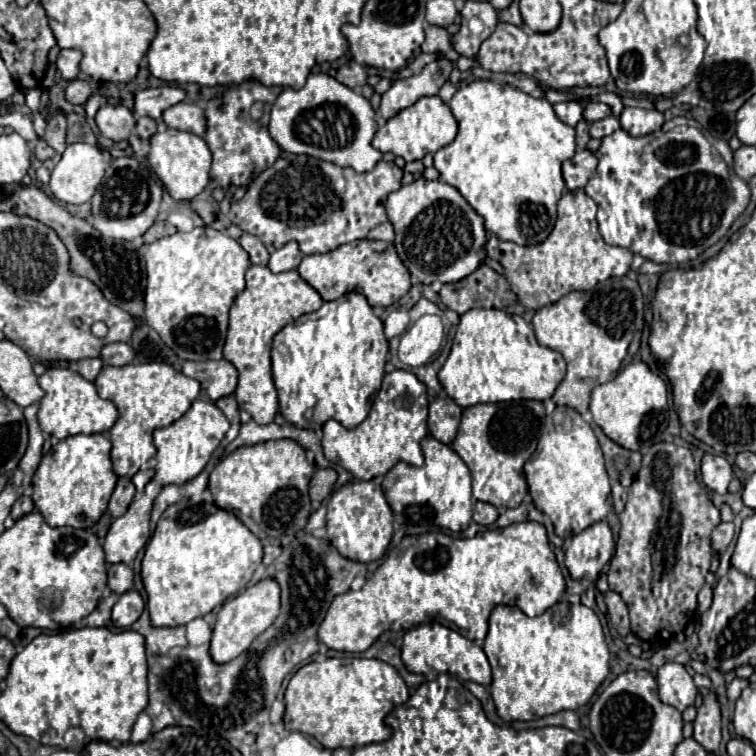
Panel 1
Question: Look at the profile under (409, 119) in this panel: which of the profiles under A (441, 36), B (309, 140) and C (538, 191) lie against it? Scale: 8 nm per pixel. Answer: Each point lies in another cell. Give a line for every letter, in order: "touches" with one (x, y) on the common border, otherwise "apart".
A: apart
B: touches (373, 145)
C: touches (456, 131)

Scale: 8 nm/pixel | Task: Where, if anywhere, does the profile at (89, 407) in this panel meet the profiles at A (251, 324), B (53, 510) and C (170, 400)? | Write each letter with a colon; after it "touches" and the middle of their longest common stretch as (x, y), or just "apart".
A: apart
B: touches (81, 433)
C: touches (111, 401)

